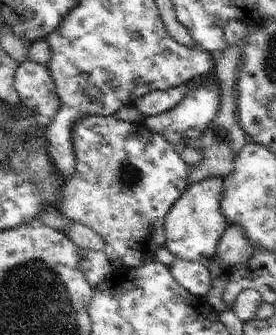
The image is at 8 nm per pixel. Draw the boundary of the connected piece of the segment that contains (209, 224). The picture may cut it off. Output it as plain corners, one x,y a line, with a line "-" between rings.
220,175
208,177
200,183
187,187
170,208
164,222
165,246
176,258
205,264
216,255
220,238
228,225
220,205
222,191
224,191
224,177

